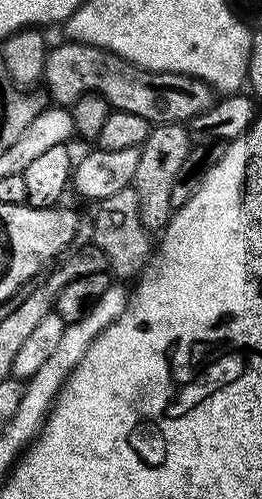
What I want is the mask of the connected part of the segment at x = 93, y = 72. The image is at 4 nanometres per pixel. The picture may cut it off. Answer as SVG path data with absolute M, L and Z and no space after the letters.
M69 39L63 42L63 45L58 45L55 49L53 46L46 55L44 86L50 92L50 97L54 100L51 102L55 106L73 107L85 93L99 93L109 103L111 110L128 111L151 123L172 125L189 123L215 103L215 90L199 77L189 77L183 73L153 73L107 49Z

